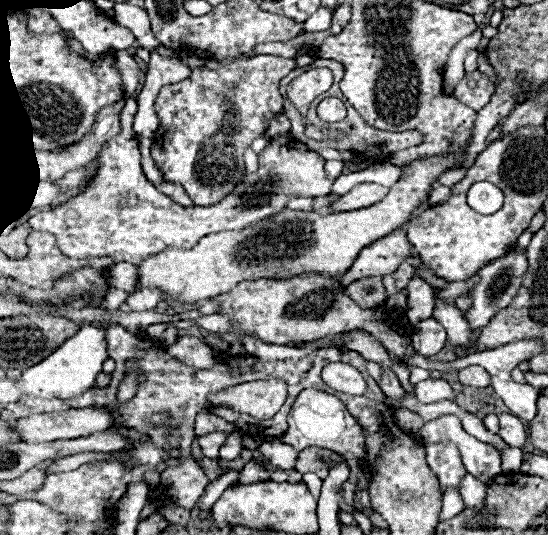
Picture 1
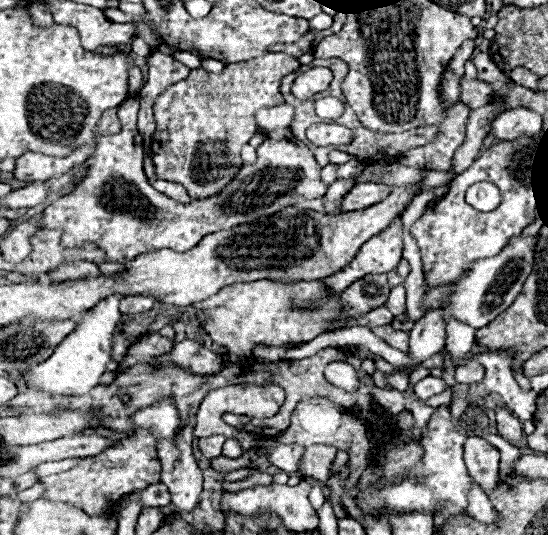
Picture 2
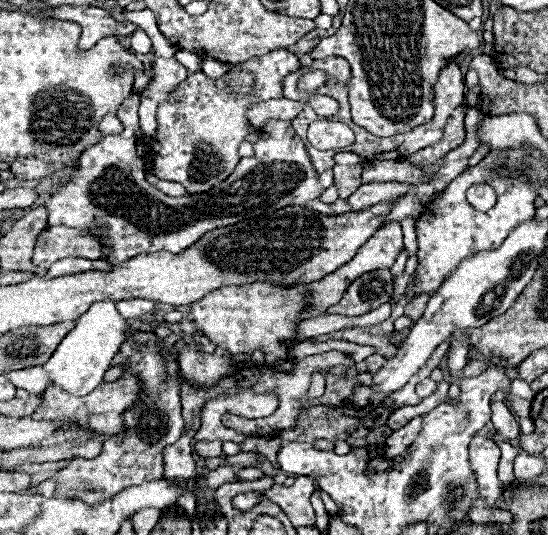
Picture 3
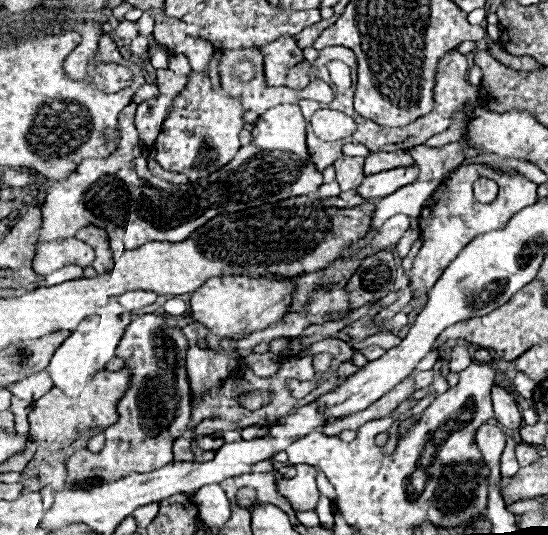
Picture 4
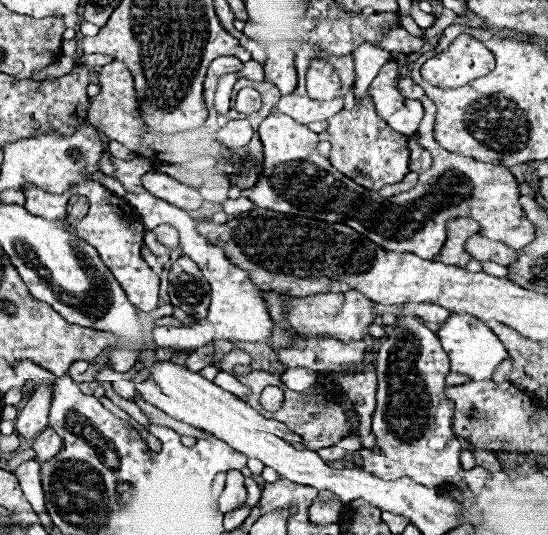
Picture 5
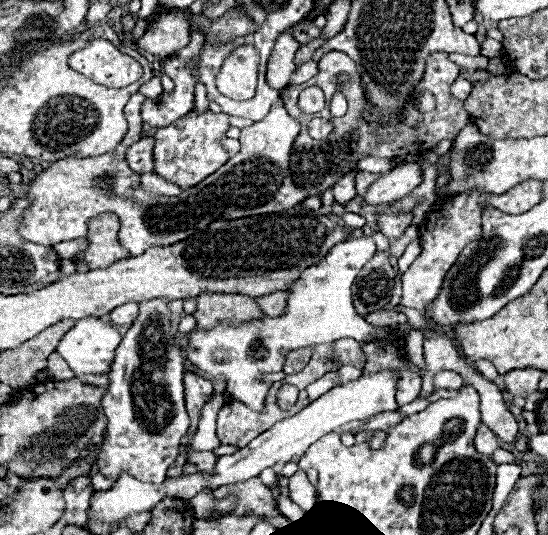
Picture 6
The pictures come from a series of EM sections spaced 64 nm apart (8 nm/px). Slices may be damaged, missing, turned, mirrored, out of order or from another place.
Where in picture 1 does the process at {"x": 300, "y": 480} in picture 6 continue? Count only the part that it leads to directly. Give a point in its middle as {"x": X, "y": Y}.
{"x": 287, "y": 508}

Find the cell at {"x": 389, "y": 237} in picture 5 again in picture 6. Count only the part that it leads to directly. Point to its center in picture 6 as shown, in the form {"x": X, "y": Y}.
{"x": 256, "y": 182}

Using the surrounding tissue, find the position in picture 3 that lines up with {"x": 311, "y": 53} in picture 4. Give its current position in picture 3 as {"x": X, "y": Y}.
{"x": 307, "y": 63}

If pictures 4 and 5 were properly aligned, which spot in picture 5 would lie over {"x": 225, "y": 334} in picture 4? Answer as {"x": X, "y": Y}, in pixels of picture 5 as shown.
{"x": 339, "y": 346}

